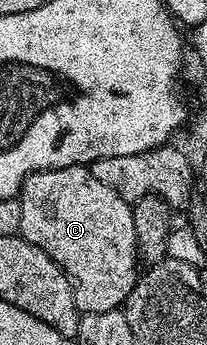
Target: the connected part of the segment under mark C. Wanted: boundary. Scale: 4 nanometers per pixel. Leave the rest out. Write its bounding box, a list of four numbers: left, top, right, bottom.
[18,165,138,314]

